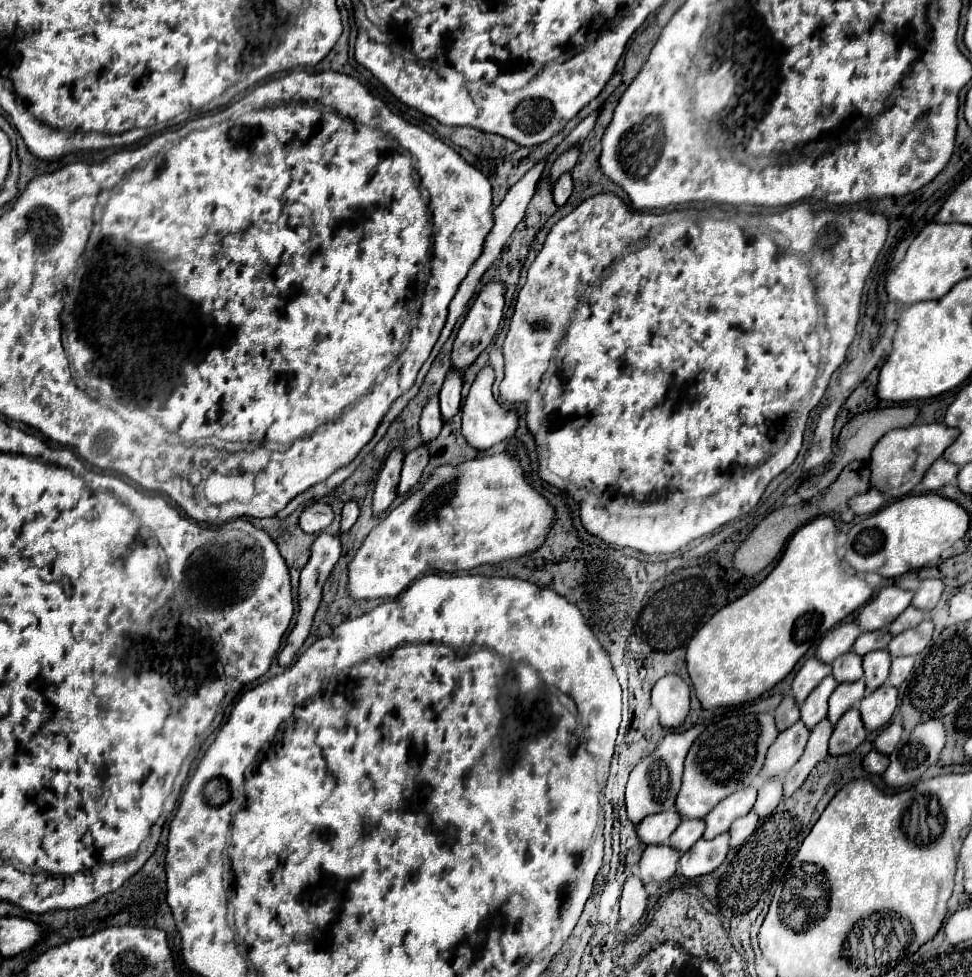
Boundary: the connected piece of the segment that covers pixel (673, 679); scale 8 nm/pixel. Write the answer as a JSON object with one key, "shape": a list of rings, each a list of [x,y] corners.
{"shape":[[[679,675],[661,677],[651,693],[651,703],[659,711],[659,721],[663,727],[677,727],[685,721],[689,713],[691,689]]]}

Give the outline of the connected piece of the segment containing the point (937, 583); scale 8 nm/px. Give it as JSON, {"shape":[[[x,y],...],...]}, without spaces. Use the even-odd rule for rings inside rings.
{"shape":[[[923,579],[919,589],[915,591],[915,597],[913,597],[911,605],[919,607],[919,609],[925,609],[925,611],[931,611],[937,605],[941,593],[943,593],[943,587],[945,585],[943,585],[941,579]]]}

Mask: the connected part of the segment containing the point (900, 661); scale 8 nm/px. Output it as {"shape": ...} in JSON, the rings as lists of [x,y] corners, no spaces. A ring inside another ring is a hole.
{"shape":[[[897,657],[897,659],[893,659],[893,663],[891,663],[889,683],[891,683],[893,687],[899,687],[899,685],[907,679],[907,675],[911,673],[913,663],[915,663],[913,657]]]}

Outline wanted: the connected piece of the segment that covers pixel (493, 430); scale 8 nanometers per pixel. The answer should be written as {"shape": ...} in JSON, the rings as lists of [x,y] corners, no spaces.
{"shape":[[[487,365],[479,375],[477,379],[473,381],[471,389],[469,389],[469,395],[467,395],[467,401],[465,405],[461,407],[461,415],[463,415],[463,435],[467,439],[467,443],[479,451],[487,451],[489,447],[505,441],[505,439],[511,439],[515,429],[517,429],[517,411],[513,409],[505,409],[501,407],[495,397],[493,397],[493,381],[495,381],[495,373],[493,369]]]}

